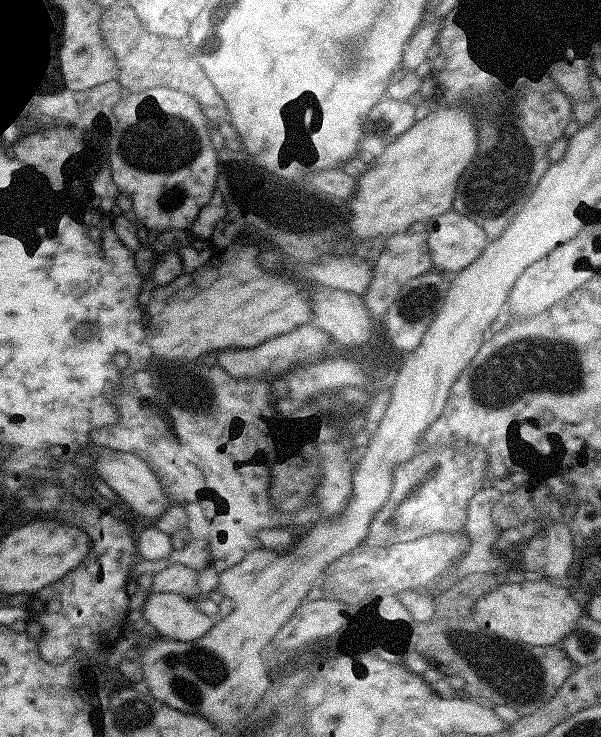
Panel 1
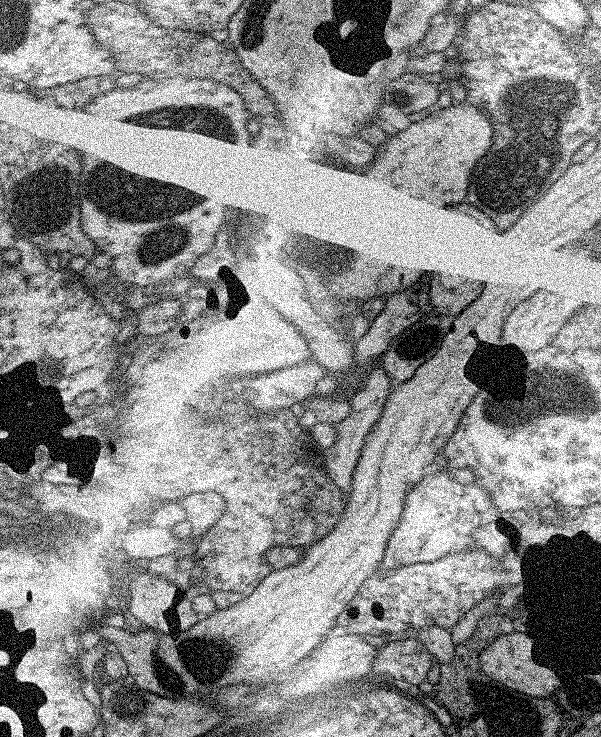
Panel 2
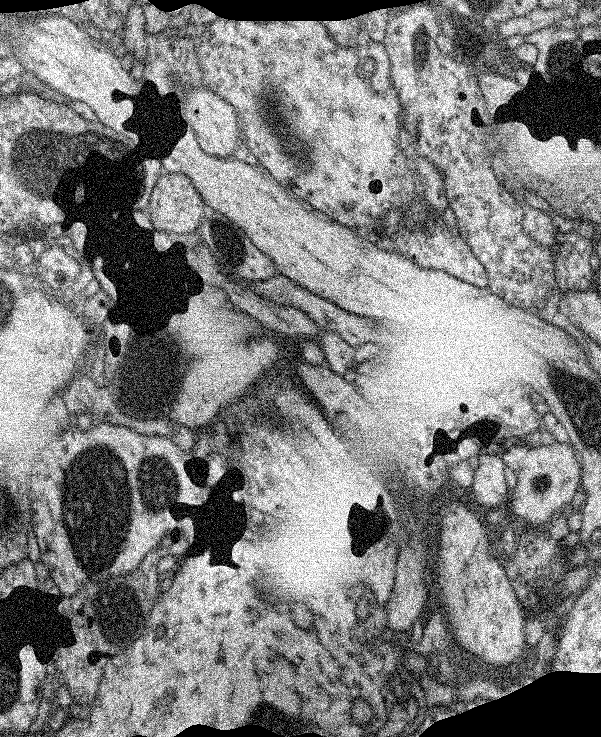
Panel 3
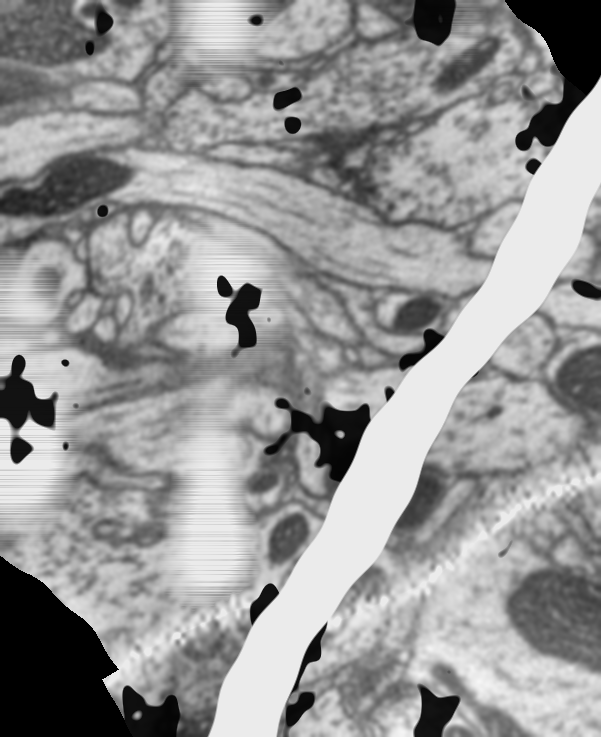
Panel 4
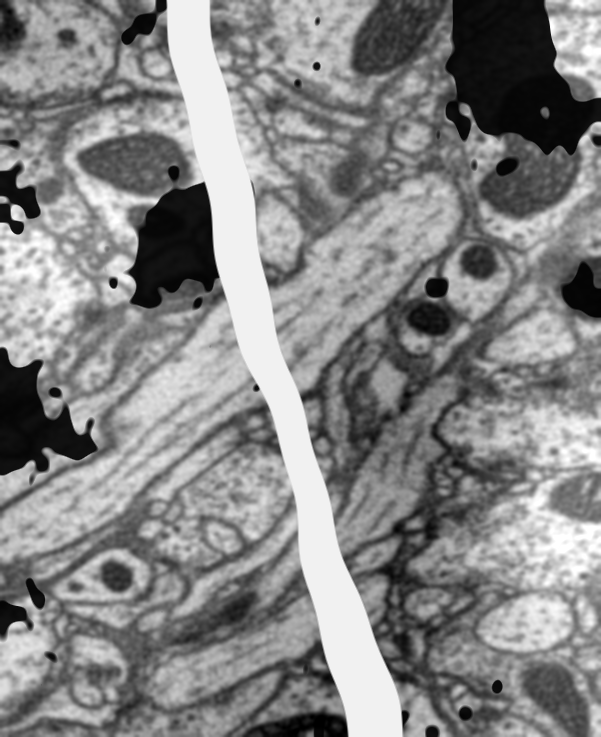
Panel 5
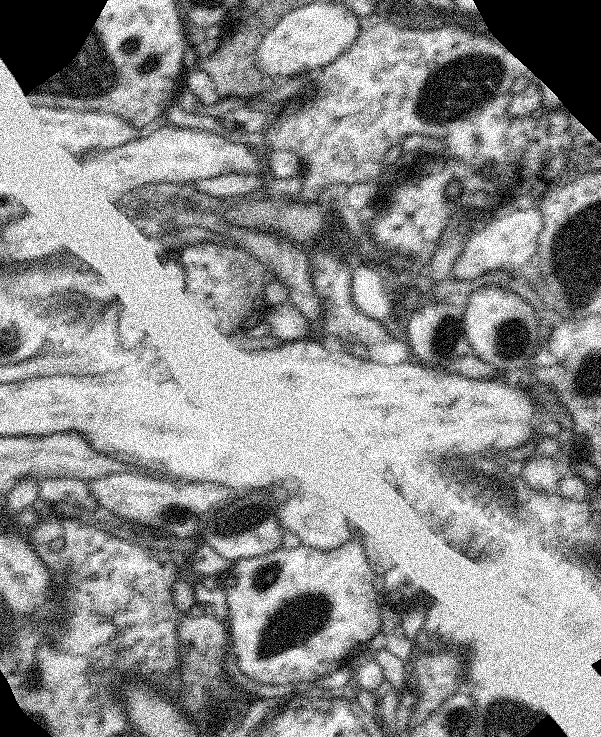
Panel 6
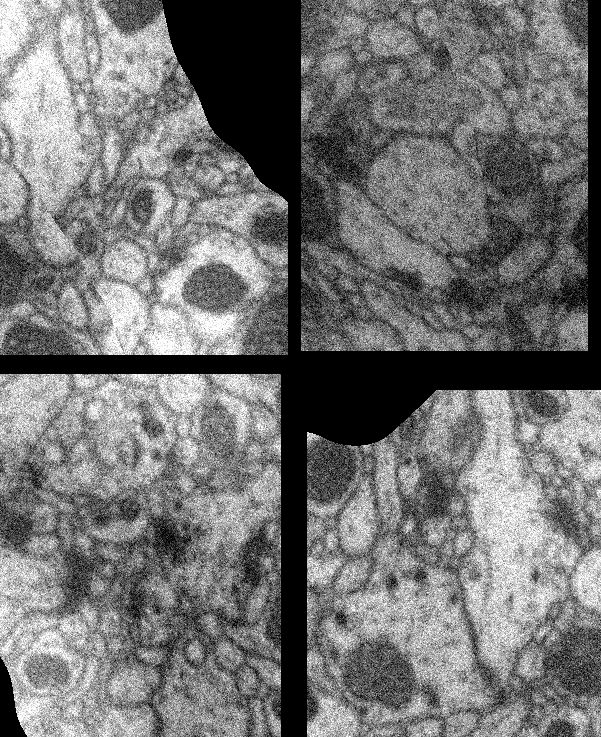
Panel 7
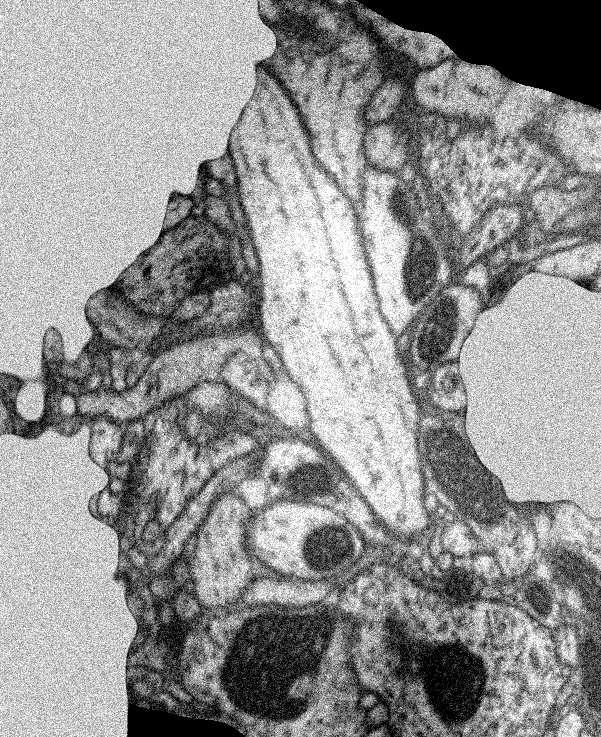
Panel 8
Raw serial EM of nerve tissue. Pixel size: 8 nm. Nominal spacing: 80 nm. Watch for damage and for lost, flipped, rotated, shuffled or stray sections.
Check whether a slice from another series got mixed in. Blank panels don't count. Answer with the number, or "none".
7

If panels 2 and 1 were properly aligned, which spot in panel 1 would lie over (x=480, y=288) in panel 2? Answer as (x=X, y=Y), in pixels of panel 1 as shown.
(x=479, y=254)

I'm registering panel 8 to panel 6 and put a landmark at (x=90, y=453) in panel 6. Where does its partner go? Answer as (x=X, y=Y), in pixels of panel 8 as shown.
(x=340, y=187)

